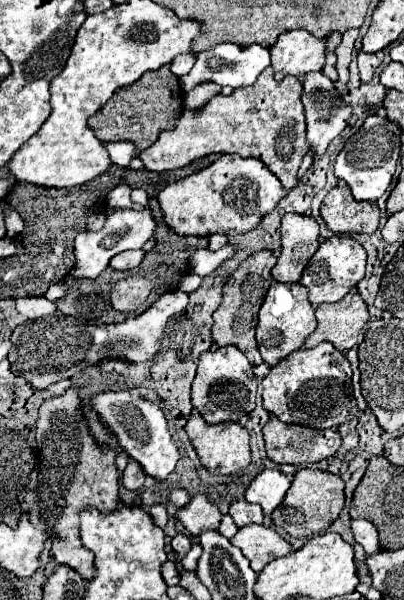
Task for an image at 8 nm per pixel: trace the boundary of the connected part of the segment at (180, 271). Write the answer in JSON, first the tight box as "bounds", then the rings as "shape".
{"bounds":[137,198,209,312],"shape":[[[149,198],[149,208],[153,210],[155,214],[155,220],[157,220],[157,230],[153,234],[153,238],[157,240],[155,248],[149,250],[141,262],[141,268],[137,268],[137,274],[147,274],[147,278],[151,280],[153,284],[153,290],[149,294],[149,298],[143,302],[143,306],[139,308],[139,312],[143,312],[145,308],[149,308],[161,294],[169,292],[169,290],[177,290],[177,284],[179,280],[187,274],[187,258],[193,254],[193,250],[199,250],[199,248],[207,248],[209,240],[205,236],[179,236],[175,234],[171,228],[167,228],[165,220],[163,220],[163,212],[161,208],[157,206],[157,198]]]}

